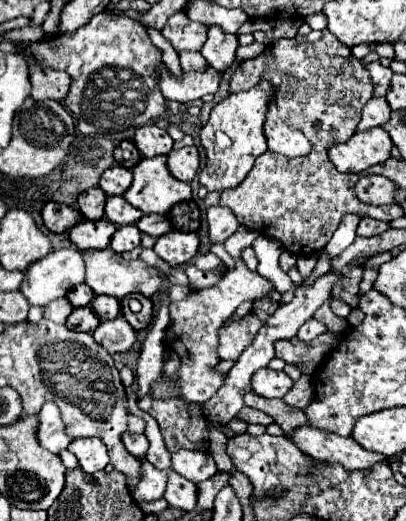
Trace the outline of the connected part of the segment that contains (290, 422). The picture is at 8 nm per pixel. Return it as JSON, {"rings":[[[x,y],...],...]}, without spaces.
{"rings":[[[249,391],[249,393],[245,393],[243,401],[247,407],[259,409],[259,411],[267,413],[269,417],[273,417],[273,421],[277,425],[281,425],[283,433],[293,433],[293,429],[297,429],[297,425],[309,425],[303,411],[289,407],[283,399],[267,399],[267,397],[259,397],[257,393]]]}

